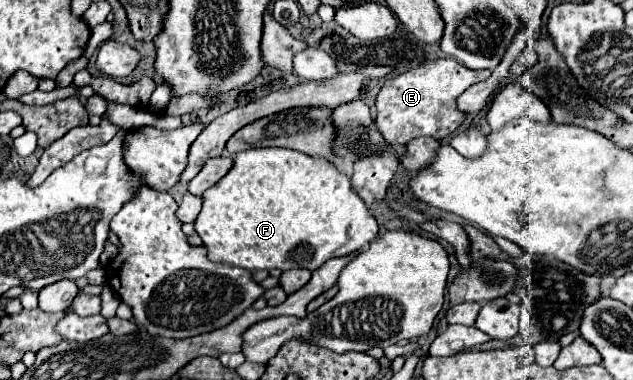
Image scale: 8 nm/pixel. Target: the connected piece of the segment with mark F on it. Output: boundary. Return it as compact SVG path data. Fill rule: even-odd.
M257 148L235 154L233 170L203 194L203 210L195 220L195 230L209 248L209 260L229 266L257 270L317 270L329 258L367 250L377 236L377 222L365 202L351 190L345 176L327 158L311 158L287 148Z

